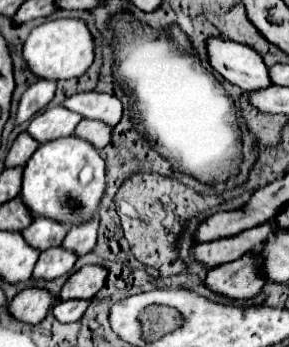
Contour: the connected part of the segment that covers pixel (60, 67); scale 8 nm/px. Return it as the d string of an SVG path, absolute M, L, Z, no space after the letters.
M63 18L63 20L49 20L37 26L29 38L23 42L23 60L33 76L43 80L69 80L85 74L85 70L93 62L93 38L87 30L83 20L77 18Z

